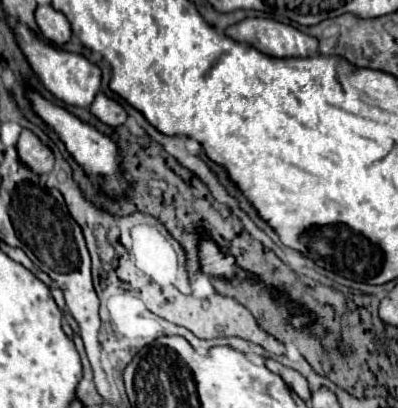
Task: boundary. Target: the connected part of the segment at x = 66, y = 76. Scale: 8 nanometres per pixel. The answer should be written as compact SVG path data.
M21 37L19 39L19 45L29 61L29 65L33 67L33 71L39 75L41 83L45 85L45 89L49 93L53 93L59 101L67 103L67 105L77 105L77 107L89 107L95 99L95 95L99 93L101 89L101 69L87 61L85 57L77 55L77 53L69 53L69 51L63 51L63 49L57 49L57 47L51 47L47 43L43 43L41 39L33 37L31 43L25 43Z

